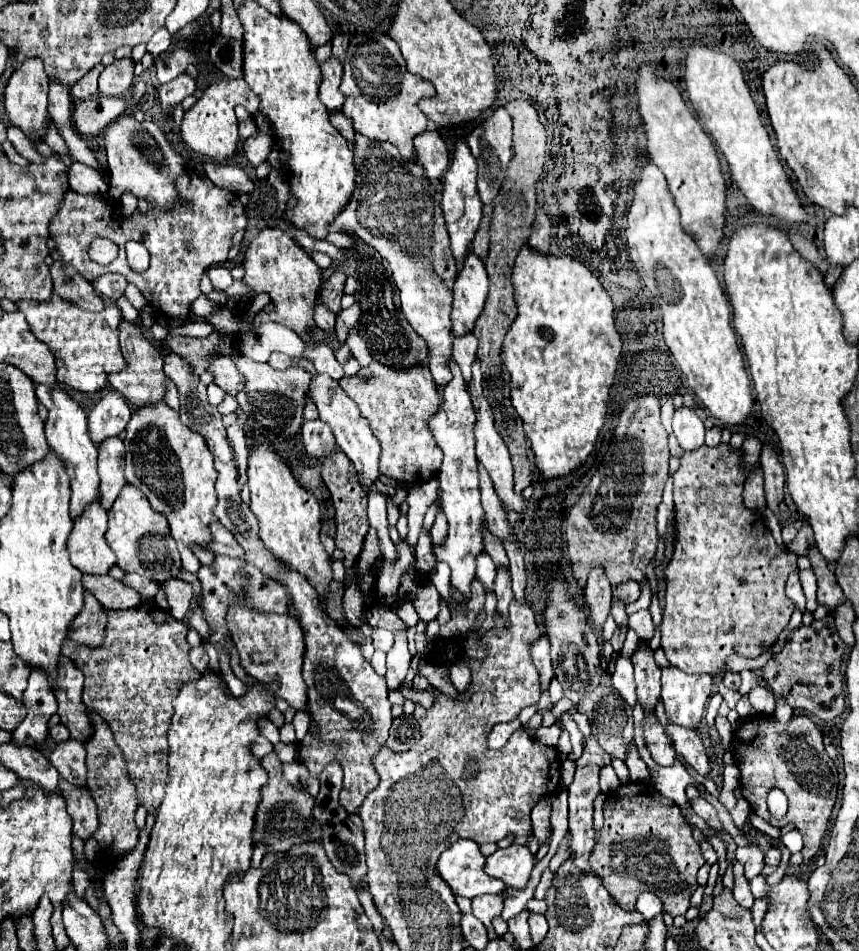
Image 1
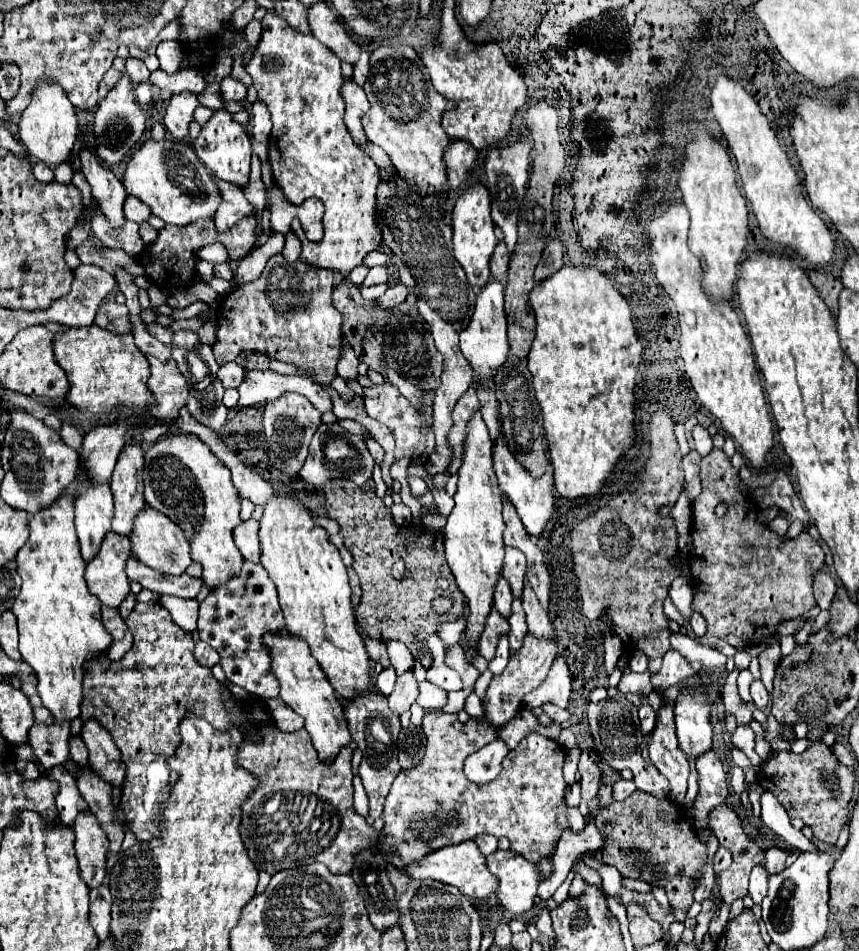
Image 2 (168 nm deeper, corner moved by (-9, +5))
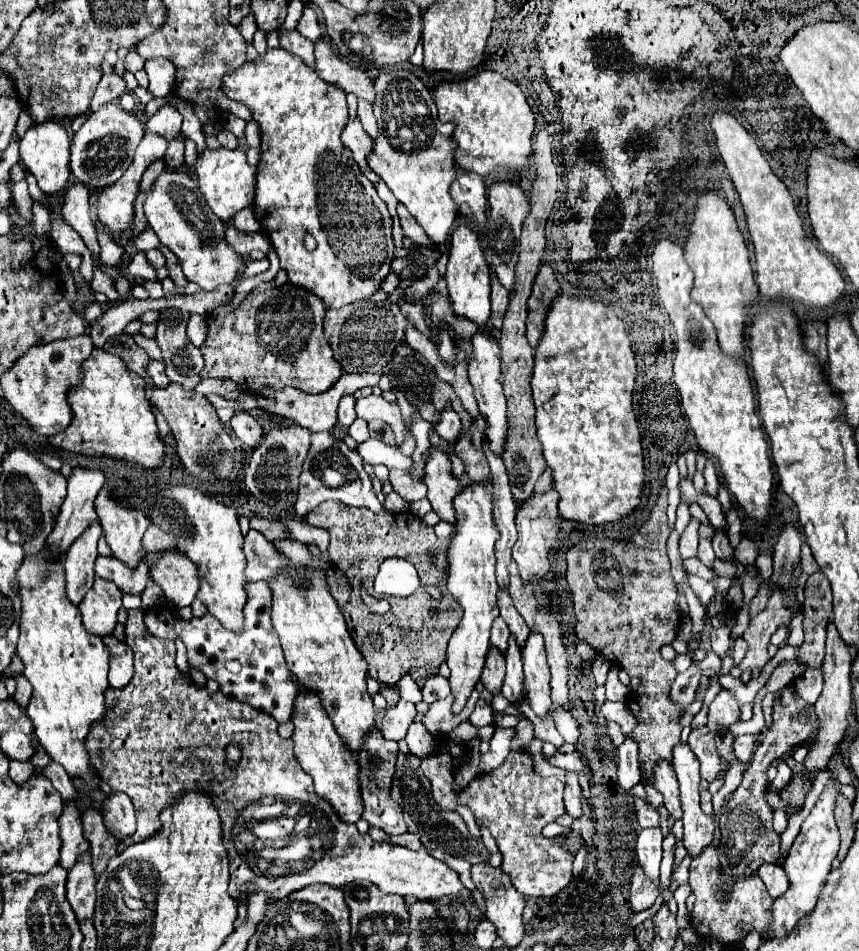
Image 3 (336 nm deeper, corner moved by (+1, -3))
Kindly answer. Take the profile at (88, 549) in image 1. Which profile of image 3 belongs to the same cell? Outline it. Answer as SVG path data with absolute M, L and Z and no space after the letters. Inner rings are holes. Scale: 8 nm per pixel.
M95 577L93 587L79 603L83 625L93 635L111 635L117 625L117 611L121 607L121 591L107 579Z

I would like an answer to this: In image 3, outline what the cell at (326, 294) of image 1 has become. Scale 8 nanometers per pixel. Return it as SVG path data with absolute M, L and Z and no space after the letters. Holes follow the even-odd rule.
M355 301L343 305L341 309L327 309L325 319L325 337L333 349L333 355L341 363L345 373L359 373L359 371L375 371L379 373L381 367L389 361L393 349L405 339L405 317L397 303L383 301Z

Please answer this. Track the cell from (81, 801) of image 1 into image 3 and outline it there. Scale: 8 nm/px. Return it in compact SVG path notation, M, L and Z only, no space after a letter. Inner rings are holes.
M81 853L67 877L67 901L77 919L87 919L95 909L95 873L91 867L91 853Z

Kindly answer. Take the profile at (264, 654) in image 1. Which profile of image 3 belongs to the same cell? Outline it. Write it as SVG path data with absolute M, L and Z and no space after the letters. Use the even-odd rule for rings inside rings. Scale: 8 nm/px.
M313 691L297 693L291 721L295 723L293 741L295 741L297 759L301 761L301 767L313 777L315 791L335 807L335 811L343 821L357 823L363 811L363 803L359 795L359 779L357 779L357 761L355 755L349 753L343 739L337 735L325 709L321 709L321 701L317 693Z

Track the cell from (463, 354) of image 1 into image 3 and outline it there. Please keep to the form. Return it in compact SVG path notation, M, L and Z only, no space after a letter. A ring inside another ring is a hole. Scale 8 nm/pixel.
M483 441L483 453L489 461L491 467L491 479L493 479L493 523L497 525L499 531L499 541L495 545L495 557L497 557L497 583L499 587L507 587L509 577L507 577L507 565L511 561L511 547L513 541L517 539L517 529L515 529L515 501L511 495L505 463L501 455L495 455L489 447L489 441Z

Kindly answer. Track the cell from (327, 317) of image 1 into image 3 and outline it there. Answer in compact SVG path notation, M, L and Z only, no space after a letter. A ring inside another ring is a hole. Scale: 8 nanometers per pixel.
M345 395L339 401L339 419L337 419L337 423L347 429L353 423L353 419L355 419L355 397Z

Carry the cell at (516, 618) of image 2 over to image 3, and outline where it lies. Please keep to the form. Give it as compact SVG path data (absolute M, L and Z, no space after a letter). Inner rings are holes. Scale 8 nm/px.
M509 637L509 645L507 645L507 653L505 653L505 661L507 661L507 673L501 685L501 693L509 699L509 701L521 701L521 685L523 685L523 665L521 665L521 651L519 645L515 643L515 637Z

